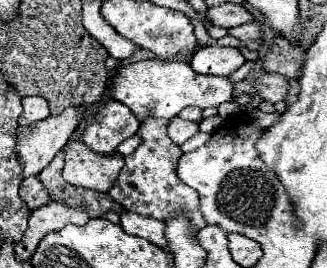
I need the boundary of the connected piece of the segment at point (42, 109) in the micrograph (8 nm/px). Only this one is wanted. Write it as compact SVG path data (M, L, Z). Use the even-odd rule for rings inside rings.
M24 97L22 107L24 107L24 113L18 117L18 125L32 125L50 115L48 103L40 97Z

